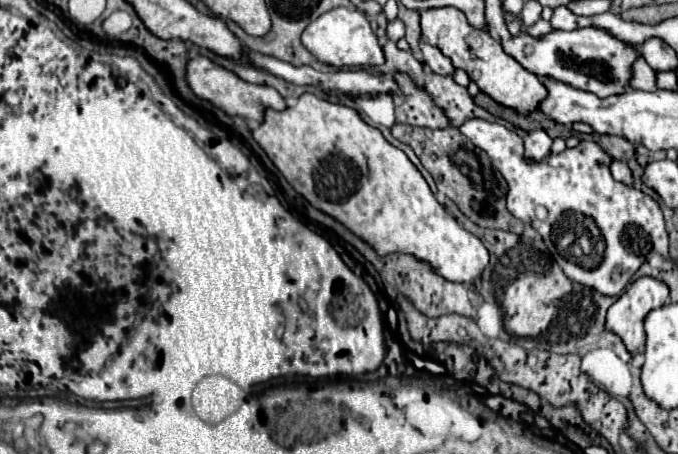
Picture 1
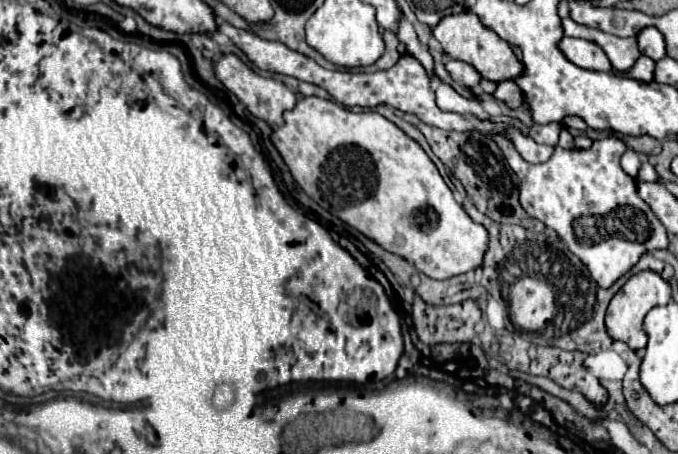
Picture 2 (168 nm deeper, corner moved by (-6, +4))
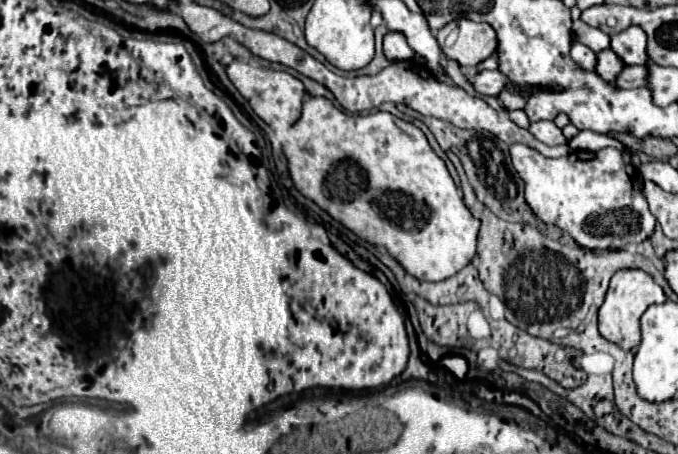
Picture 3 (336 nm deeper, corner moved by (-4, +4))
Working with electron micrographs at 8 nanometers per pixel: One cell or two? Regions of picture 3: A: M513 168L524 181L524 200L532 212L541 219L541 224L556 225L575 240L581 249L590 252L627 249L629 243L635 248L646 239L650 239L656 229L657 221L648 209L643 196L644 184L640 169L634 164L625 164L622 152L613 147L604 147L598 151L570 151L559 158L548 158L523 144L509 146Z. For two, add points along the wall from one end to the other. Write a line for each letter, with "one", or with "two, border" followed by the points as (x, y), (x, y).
A: one

